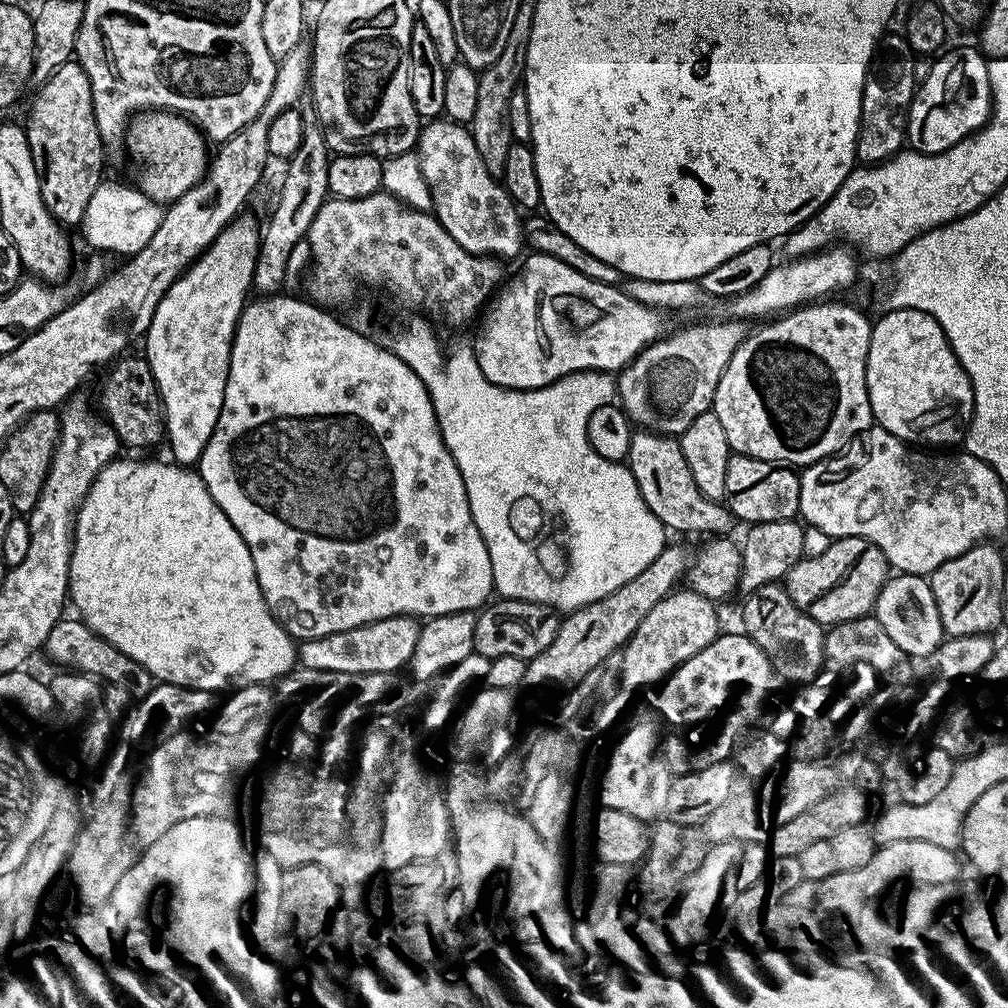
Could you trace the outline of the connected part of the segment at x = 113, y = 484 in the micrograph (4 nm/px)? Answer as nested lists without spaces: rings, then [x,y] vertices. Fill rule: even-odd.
[[[117,458],[110,461],[94,478],[86,498],[76,511],[76,528],[72,531],[72,557],[70,558],[70,574],[68,575],[68,594],[70,604],[77,608],[79,619],[90,626],[110,646],[118,646],[122,654],[130,654],[138,666],[146,666],[153,681],[161,684],[176,684],[180,688],[195,688],[197,692],[219,694],[223,688],[235,690],[251,684],[264,686],[267,680],[279,681],[281,676],[291,672],[298,660],[298,648],[293,637],[289,636],[268,609],[262,590],[258,586],[258,578],[254,570],[254,558],[250,558],[250,550],[234,530],[230,518],[214,502],[210,490],[205,486],[199,471],[191,467],[164,460],[124,460]]]

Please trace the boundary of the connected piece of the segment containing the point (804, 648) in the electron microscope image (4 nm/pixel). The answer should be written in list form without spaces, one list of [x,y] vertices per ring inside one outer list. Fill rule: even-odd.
[[[783,583],[767,584],[747,593],[743,599],[743,635],[749,636],[762,649],[785,681],[793,680],[797,686],[803,686],[811,683],[819,672],[825,671],[825,625],[814,622],[810,614],[798,610],[798,606],[794,606],[794,598],[790,598]]]

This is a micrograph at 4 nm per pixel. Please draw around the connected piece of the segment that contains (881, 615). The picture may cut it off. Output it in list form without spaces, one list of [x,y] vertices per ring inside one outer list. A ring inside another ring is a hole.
[[[893,575],[878,594],[874,615],[878,622],[882,622],[882,626],[886,626],[890,638],[909,658],[931,657],[932,653],[941,647],[943,640],[940,639],[945,639],[946,636],[931,583],[923,576]]]

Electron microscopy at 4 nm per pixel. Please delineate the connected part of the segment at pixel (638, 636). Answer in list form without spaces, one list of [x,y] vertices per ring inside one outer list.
[[[673,590],[666,598],[662,598],[662,602],[658,602],[658,606],[654,606],[654,610],[650,610],[650,614],[642,618],[642,622],[638,622],[634,634],[624,644],[622,655],[619,657],[620,664],[618,663],[618,680],[623,687],[625,684],[628,688],[648,688],[659,680],[660,683],[667,681],[672,672],[678,666],[682,666],[682,662],[694,658],[698,650],[706,650],[706,646],[710,646],[710,642],[714,642],[716,637],[721,635],[722,627],[720,628],[720,616],[716,613],[717,605],[697,592],[680,591]]]

